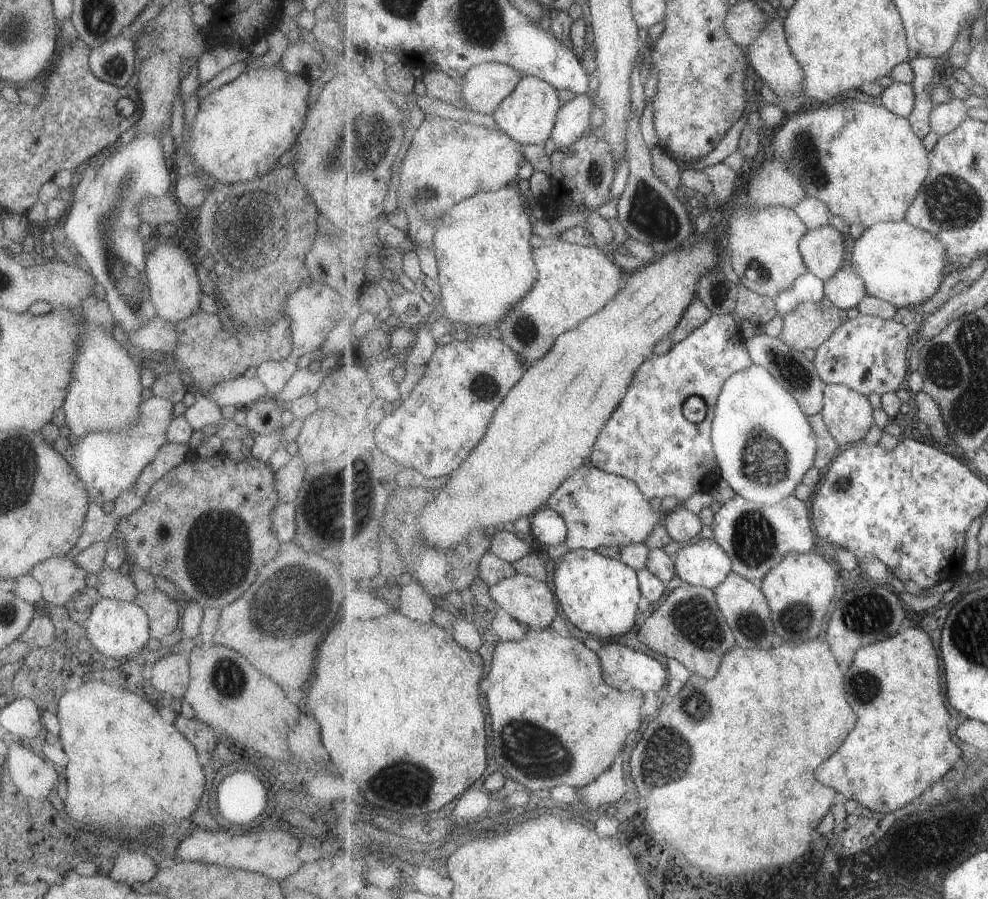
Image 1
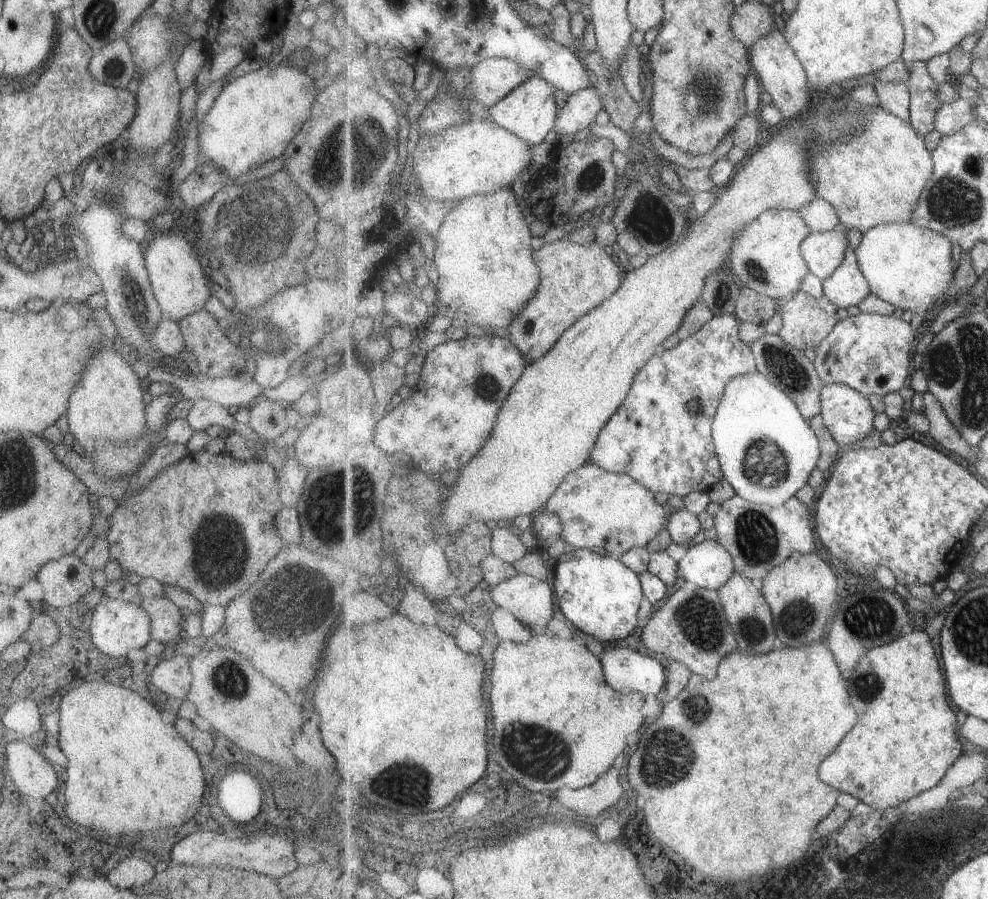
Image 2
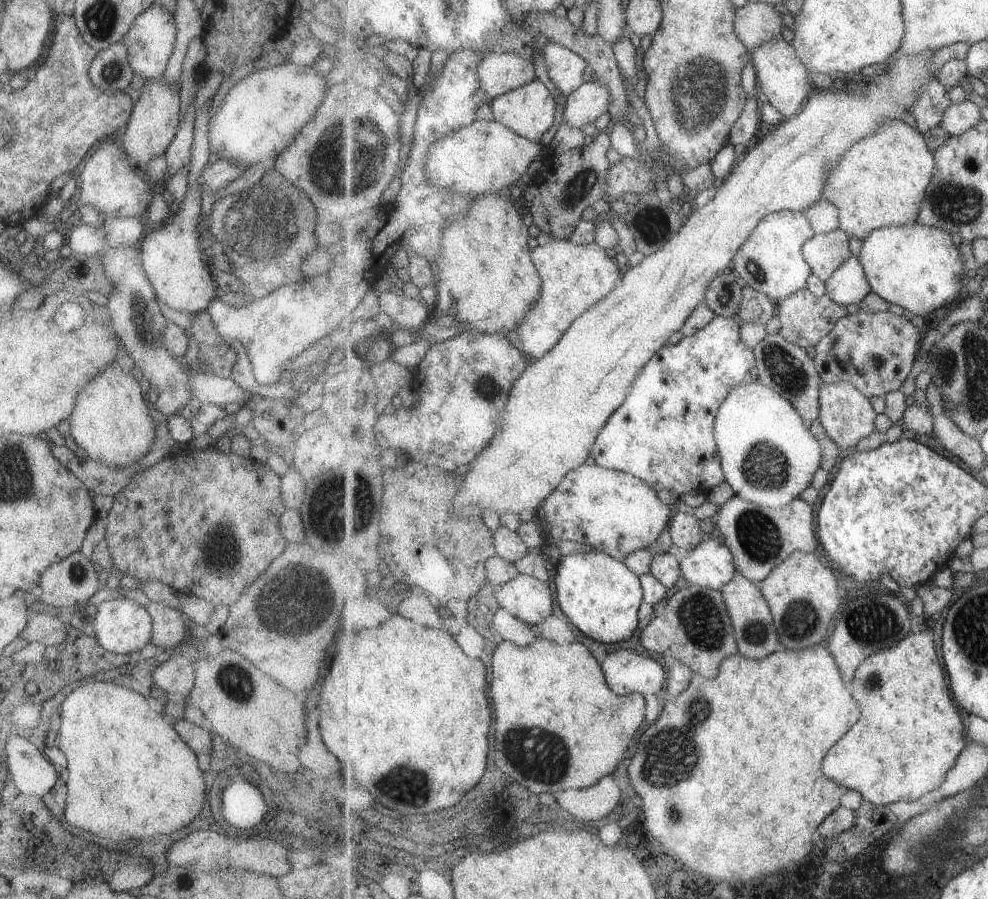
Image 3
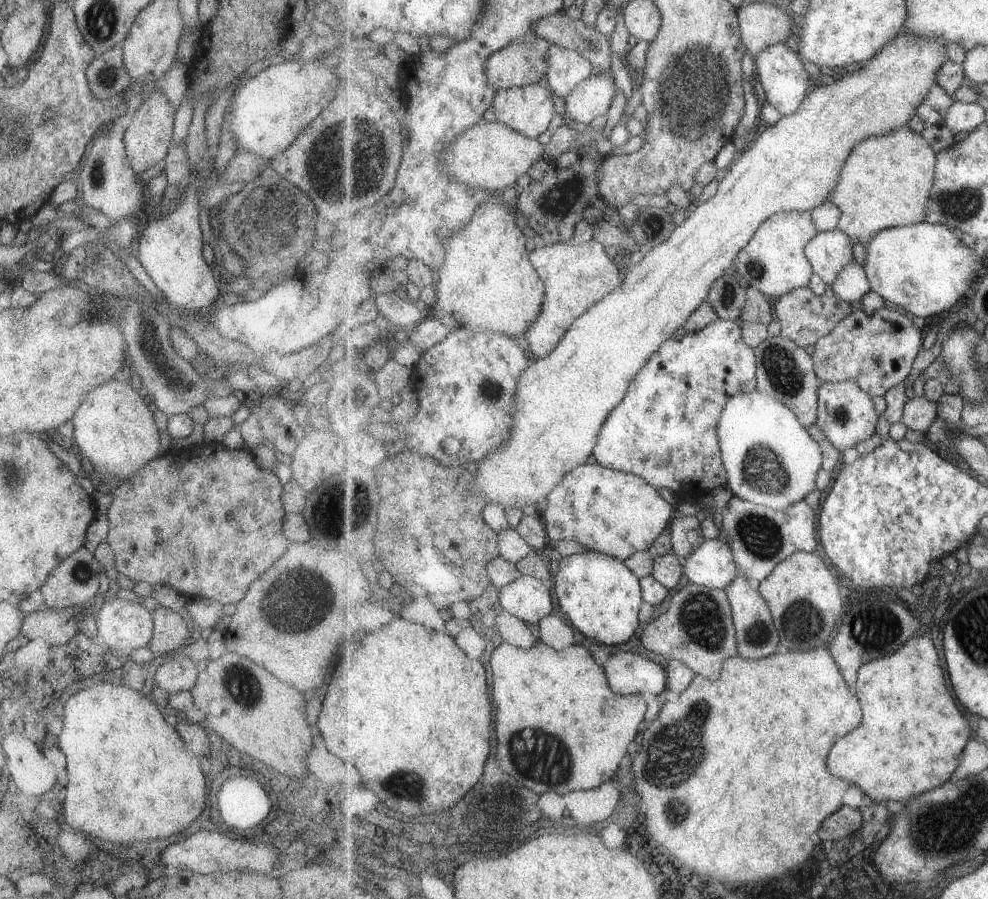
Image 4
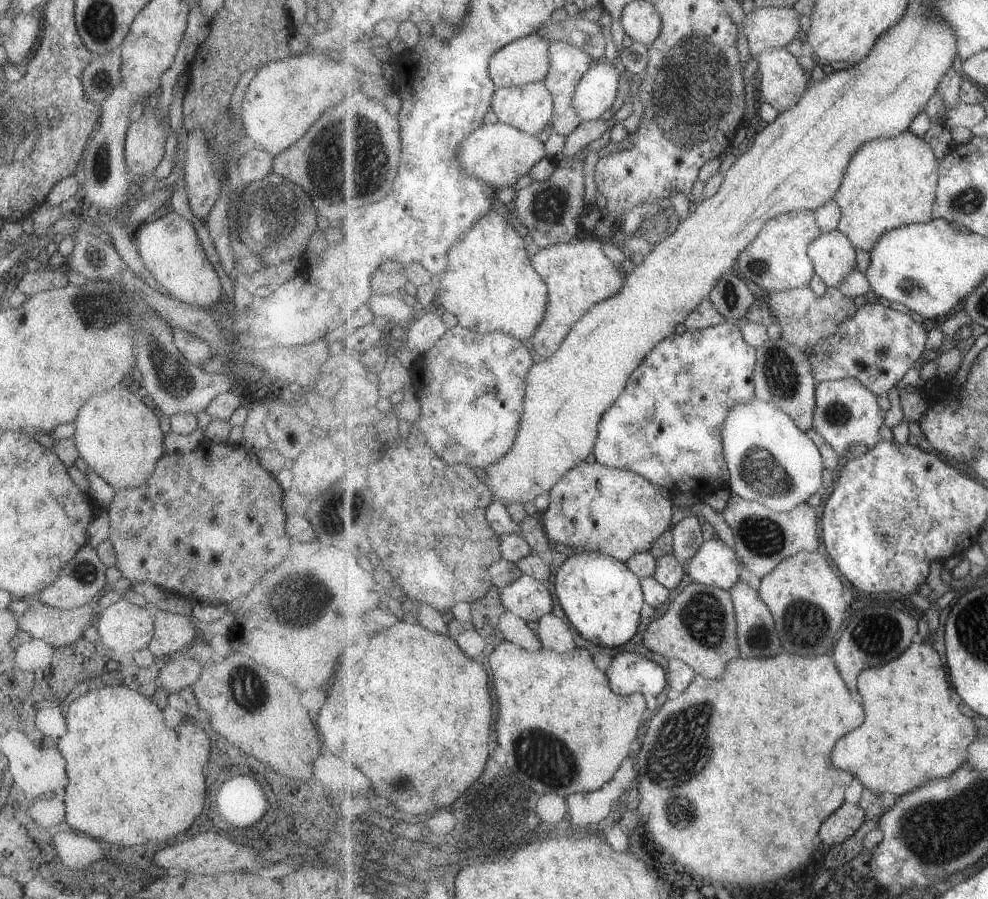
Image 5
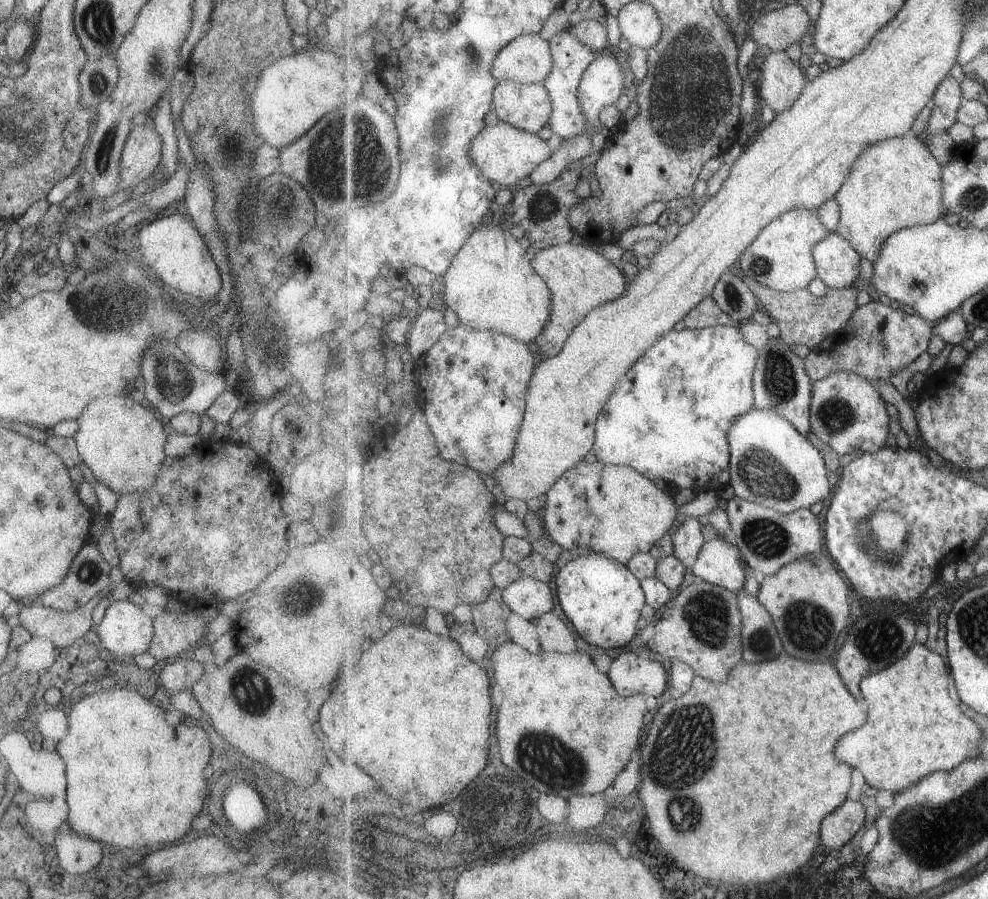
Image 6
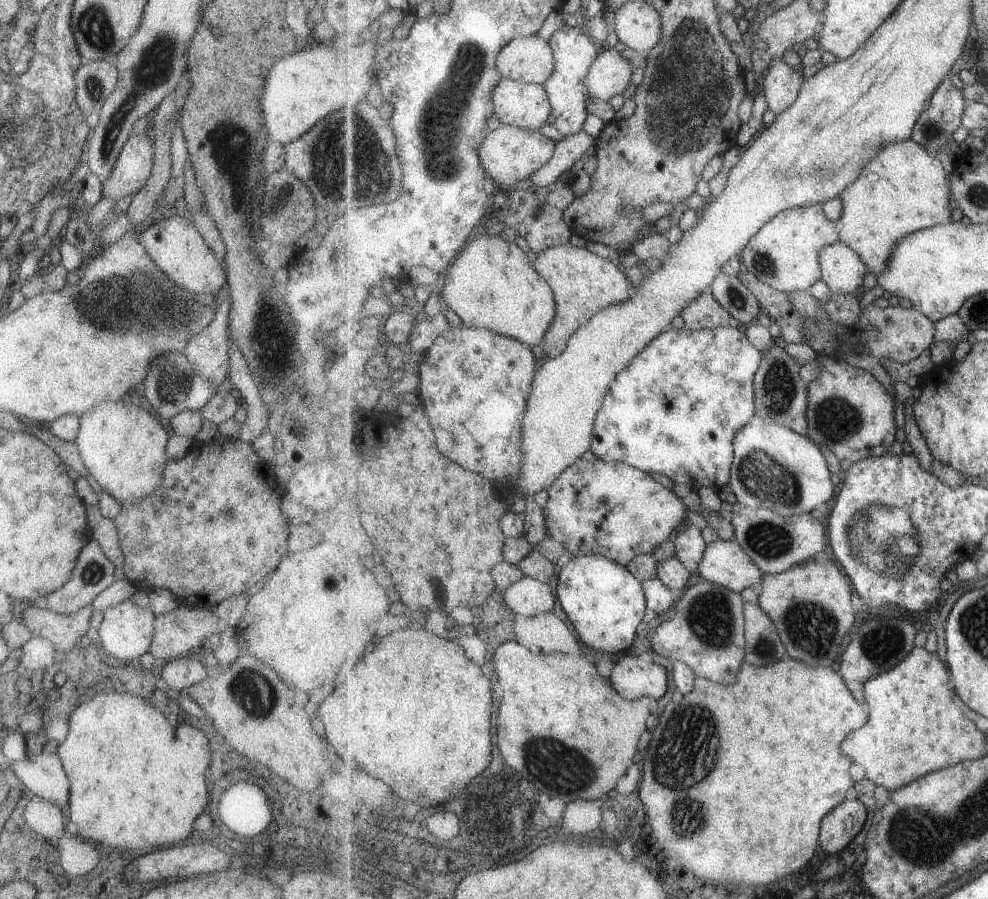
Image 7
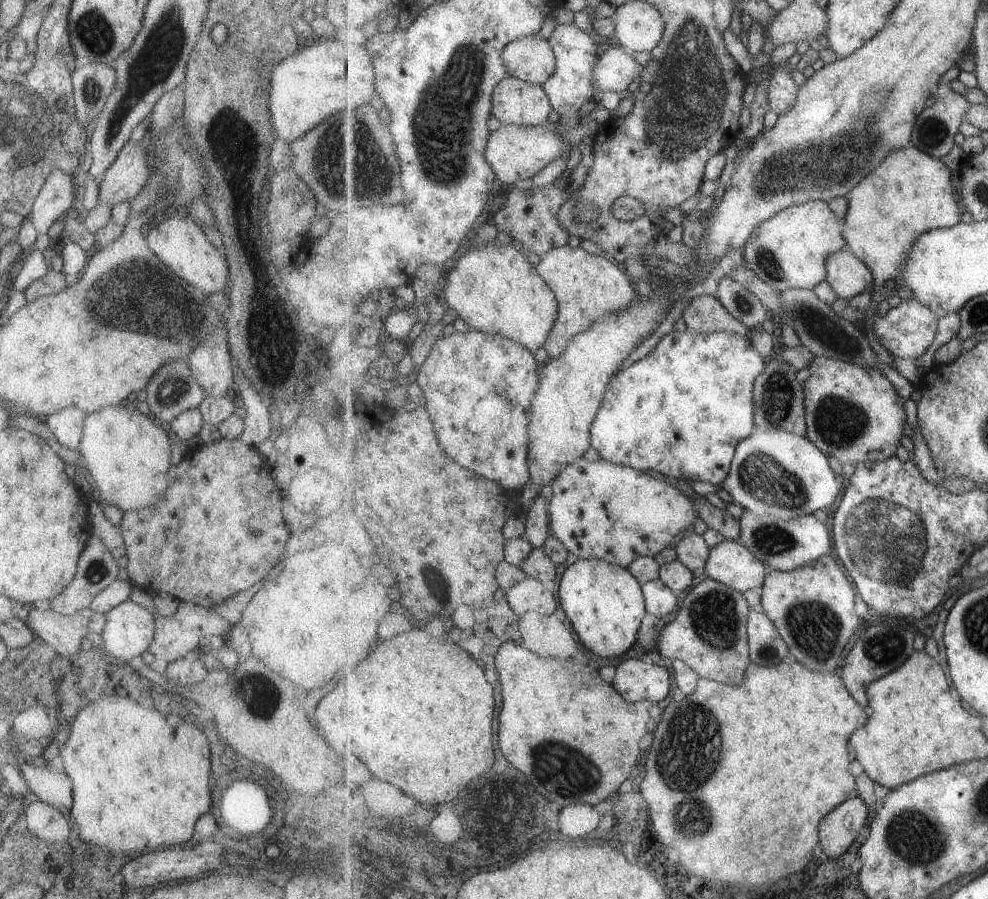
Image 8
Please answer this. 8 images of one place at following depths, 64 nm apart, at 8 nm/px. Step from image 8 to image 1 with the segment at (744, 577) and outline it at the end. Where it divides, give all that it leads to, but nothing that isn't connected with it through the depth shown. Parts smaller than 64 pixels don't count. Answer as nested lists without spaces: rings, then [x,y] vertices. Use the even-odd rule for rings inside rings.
[[[698,538],[689,546],[683,546],[675,566],[683,582],[708,589],[717,588],[734,570],[730,555],[715,538]]]

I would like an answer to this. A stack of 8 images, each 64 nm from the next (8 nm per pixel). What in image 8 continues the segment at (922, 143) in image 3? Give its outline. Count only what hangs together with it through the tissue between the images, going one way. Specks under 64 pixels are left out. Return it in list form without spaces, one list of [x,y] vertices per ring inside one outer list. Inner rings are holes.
[[[911,144],[901,150],[893,150],[859,186],[855,186],[855,190],[851,190],[843,234],[846,236],[847,247],[867,263],[879,286],[883,286],[887,280],[897,280],[899,274],[903,274],[907,268],[907,256],[911,254],[915,242],[923,238],[923,234],[938,228],[950,228],[961,222],[959,205],[962,200],[953,188],[951,175],[943,160]]]

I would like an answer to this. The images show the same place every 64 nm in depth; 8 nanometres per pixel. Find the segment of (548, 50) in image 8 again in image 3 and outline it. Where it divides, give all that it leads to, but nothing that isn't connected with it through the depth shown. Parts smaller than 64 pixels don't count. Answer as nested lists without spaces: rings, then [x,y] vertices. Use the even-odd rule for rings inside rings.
[[[493,52],[486,56],[478,68],[483,90],[487,90],[491,100],[495,100],[501,94],[533,82],[537,77],[532,60],[533,58],[523,58],[521,54],[513,52]]]

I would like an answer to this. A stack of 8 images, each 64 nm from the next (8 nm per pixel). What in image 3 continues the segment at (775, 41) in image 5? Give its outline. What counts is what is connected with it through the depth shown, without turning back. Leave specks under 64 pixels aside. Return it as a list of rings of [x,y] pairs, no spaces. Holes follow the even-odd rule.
[[[748,1],[737,9],[735,30],[754,53],[765,42],[773,42],[782,36],[781,28],[785,27],[782,15],[769,3]]]

